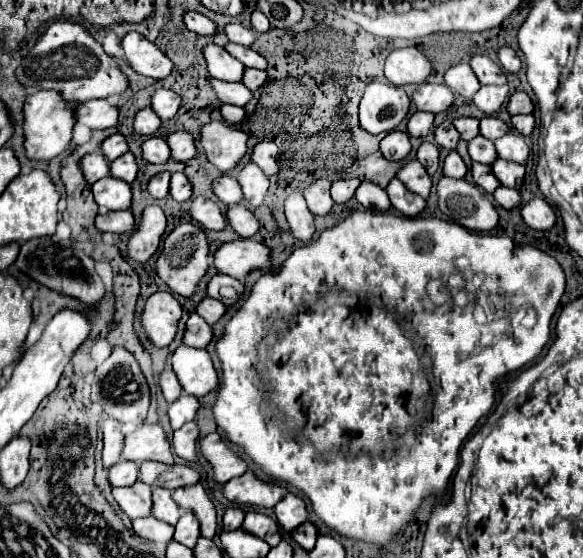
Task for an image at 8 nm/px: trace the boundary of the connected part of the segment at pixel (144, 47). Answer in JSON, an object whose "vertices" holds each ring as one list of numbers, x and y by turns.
{"vertices":[[130,31,122,39,122,49,132,65,134,71,140,75,152,77,152,79,164,79,172,73,174,63,172,59,152,41,148,41,144,35]]}

